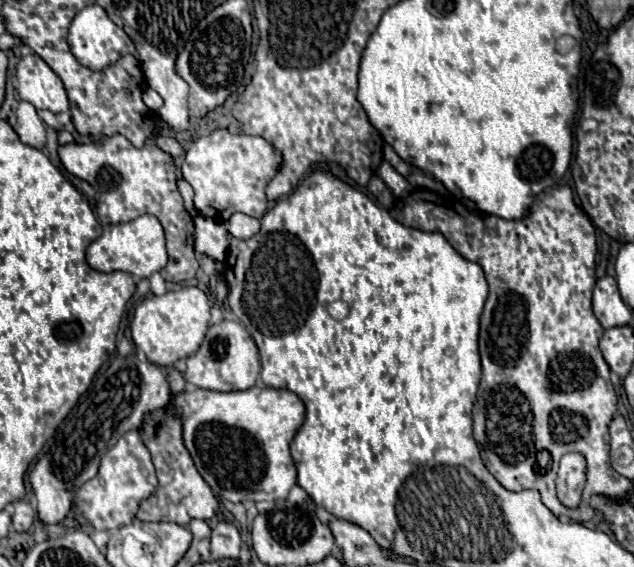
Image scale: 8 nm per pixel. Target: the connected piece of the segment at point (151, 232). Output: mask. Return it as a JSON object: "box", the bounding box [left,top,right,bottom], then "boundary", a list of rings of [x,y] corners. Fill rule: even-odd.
{"box":[86,215,168,280],"boundary":[[[140,215],[138,219],[128,223],[106,225],[102,235],[90,243],[90,247],[86,249],[86,255],[90,255],[90,265],[96,271],[102,271],[102,273],[126,271],[135,280],[150,277],[152,273],[160,271],[168,263],[164,231],[160,221],[154,215]]]}

